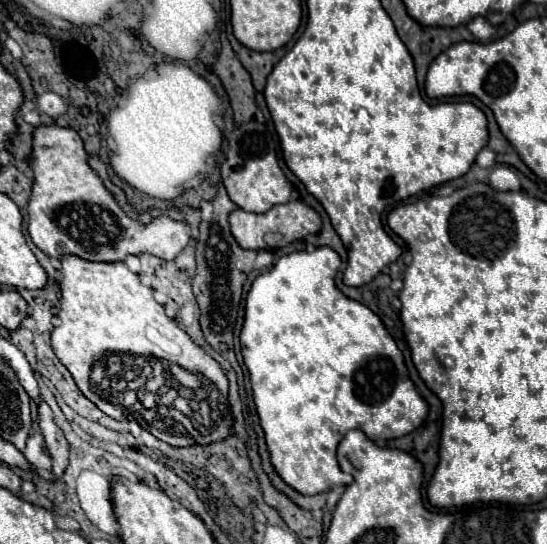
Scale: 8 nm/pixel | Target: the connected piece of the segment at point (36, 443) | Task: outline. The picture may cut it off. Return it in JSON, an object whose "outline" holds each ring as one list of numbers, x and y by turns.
{"outline":[[33,434,33,436,29,438,27,460,35,466,35,470,39,470,39,468,51,470,51,464,53,464,53,460,51,460,51,456,49,456,49,452,45,450,43,444,45,444,45,442,43,442,43,436,41,436,41,434]]}

